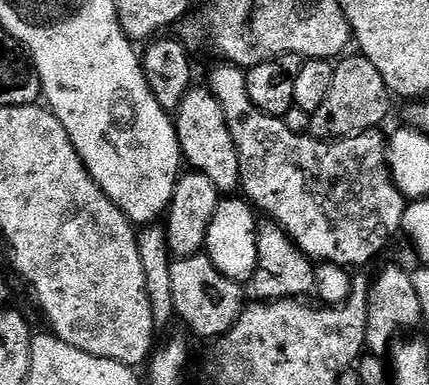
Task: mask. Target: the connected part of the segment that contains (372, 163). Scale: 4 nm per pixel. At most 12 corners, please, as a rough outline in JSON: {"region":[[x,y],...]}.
{"region":[[209,74],[244,197],[318,263],[365,266],[407,199],[380,129],[322,140]]}

